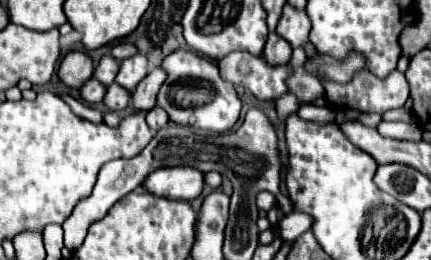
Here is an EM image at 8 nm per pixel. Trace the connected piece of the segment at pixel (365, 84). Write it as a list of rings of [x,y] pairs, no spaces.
[[[394,70],[388,78],[380,80],[376,78],[372,72],[358,72],[358,76],[354,76],[354,82],[350,84],[334,84],[334,82],[328,82],[328,80],[322,80],[322,86],[324,86],[324,94],[330,102],[330,108],[334,110],[344,110],[344,108],[358,108],[362,112],[386,112],[386,110],[392,110],[392,108],[400,108],[406,104],[408,96],[410,96],[410,90],[408,90],[408,82],[404,78],[402,72]]]

